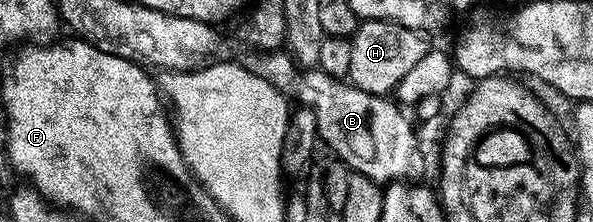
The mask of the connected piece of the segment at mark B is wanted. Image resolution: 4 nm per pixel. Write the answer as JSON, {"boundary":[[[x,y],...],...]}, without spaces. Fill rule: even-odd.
{"boundary":[[[247,50],[244,53],[241,57],[243,67],[257,74],[257,78],[265,78],[265,82],[272,84],[278,92],[291,98],[296,96],[300,105],[313,110],[320,141],[324,145],[327,143],[352,173],[374,180],[380,186],[420,179],[423,152],[419,149],[414,126],[403,113],[406,111],[394,99],[371,96],[346,79],[320,70],[304,71],[286,50]]]}

